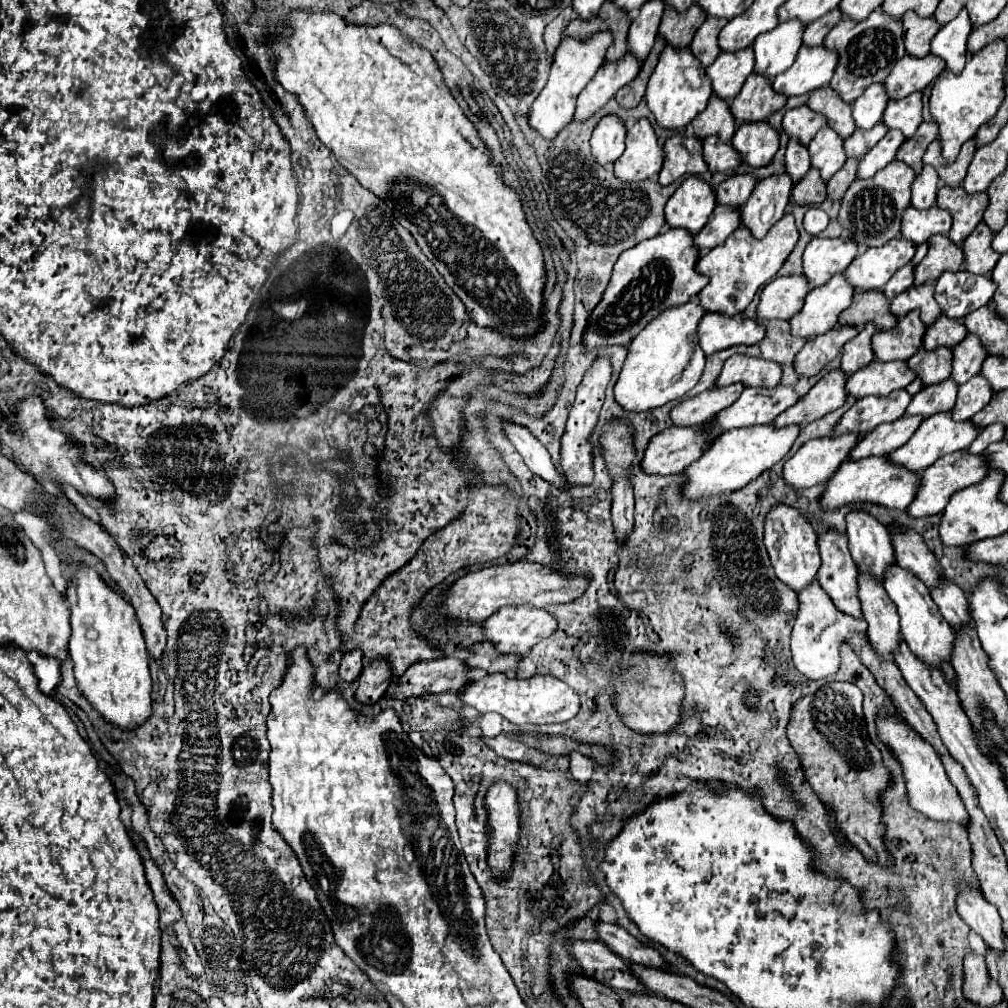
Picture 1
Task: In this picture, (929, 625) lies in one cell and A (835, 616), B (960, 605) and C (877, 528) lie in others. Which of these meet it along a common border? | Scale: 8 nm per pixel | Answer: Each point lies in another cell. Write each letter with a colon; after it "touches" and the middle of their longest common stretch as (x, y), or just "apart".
A: apart
B: touches (939, 611)
C: touches (886, 569)

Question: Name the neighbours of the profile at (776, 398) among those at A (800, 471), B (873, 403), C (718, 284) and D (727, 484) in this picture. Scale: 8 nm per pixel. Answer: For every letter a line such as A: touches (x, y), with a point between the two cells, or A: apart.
A: apart
B: apart
C: apart
D: touches (743, 426)

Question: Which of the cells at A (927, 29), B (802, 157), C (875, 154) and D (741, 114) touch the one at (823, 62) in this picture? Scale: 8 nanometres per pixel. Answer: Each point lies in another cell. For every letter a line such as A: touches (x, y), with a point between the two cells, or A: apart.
A: apart
B: apart
C: apart
D: touches (777, 91)

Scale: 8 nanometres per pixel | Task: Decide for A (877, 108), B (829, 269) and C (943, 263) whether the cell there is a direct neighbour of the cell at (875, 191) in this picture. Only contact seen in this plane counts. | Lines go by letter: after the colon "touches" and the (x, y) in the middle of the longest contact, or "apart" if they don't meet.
A: apart
B: touches (852, 237)
C: apart

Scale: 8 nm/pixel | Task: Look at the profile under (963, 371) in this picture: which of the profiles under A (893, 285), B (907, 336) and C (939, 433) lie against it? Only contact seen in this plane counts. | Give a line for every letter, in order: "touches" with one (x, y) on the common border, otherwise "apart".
A: apart
B: apart
C: apart

